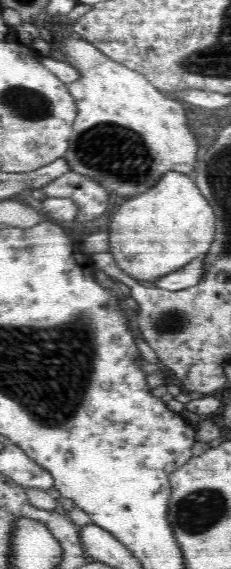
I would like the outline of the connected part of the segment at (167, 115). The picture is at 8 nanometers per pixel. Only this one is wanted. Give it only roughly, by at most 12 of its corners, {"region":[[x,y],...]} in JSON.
{"region":[[74,31],[64,160],[122,199],[193,173],[183,101]]}

